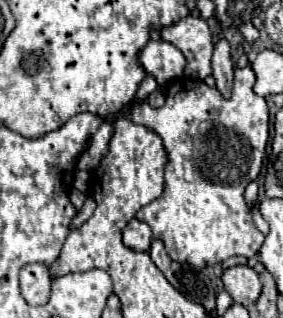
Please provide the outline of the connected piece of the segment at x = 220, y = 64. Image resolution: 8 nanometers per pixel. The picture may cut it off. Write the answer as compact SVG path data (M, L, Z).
M220 39L214 45L212 75L214 75L215 86L220 89L220 93L224 93L224 97L230 97L232 81L234 81L234 65L230 59L230 45L226 39Z

